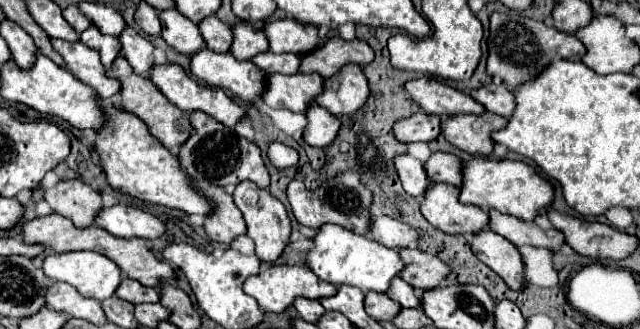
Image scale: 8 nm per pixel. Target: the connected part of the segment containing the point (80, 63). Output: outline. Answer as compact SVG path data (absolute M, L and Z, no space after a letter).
M51 37L53 49L63 57L67 69L81 79L85 85L93 87L93 91L101 99L109 99L119 91L117 79L111 79L105 75L105 69L99 61L99 53L85 47L81 41L63 41L63 39L53 39Z

